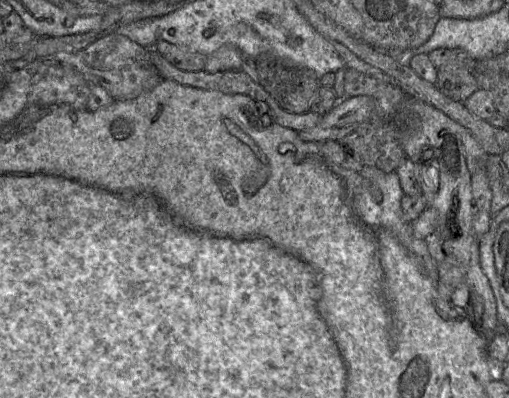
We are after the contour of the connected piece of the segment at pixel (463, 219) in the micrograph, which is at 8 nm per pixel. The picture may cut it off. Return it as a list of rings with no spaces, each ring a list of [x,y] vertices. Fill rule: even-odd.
[[[420,99],[412,102],[413,110],[420,116],[416,131],[403,132],[402,148],[407,158],[418,168],[419,182],[428,206],[437,210],[438,222],[435,231],[428,237],[427,247],[436,264],[446,254],[440,237],[452,238],[457,233],[469,233],[479,238],[490,227],[492,192],[487,176],[488,153],[471,132],[448,117],[442,111]],[[433,151],[433,160],[422,161],[422,153]]]

